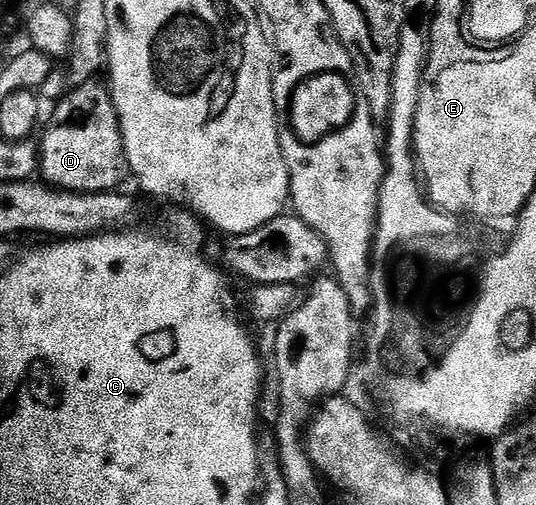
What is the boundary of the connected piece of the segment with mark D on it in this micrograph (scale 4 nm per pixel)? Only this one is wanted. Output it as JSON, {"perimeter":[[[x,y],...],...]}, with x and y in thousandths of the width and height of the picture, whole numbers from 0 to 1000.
{"perimeter":[[[170,160],[151,172],[132,174],[116,196],[103,206],[97,238],[84,242],[82,269],[71,275],[71,347],[93,370],[110,370],[116,378],[146,378],[177,382],[207,378],[222,372],[224,337],[235,331],[231,313],[231,281],[224,263],[220,224],[209,206],[209,184],[187,160]]]}

